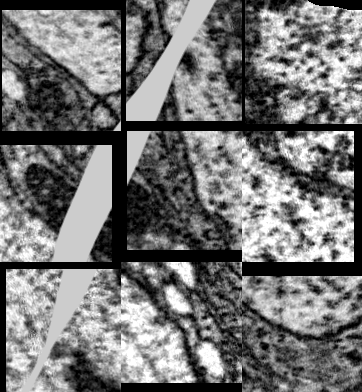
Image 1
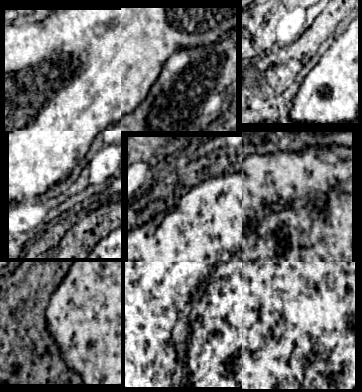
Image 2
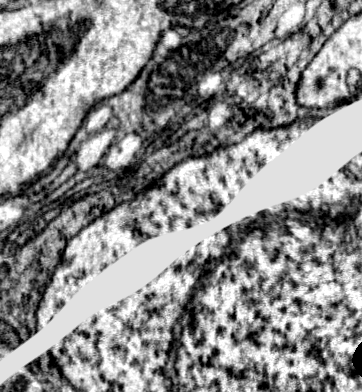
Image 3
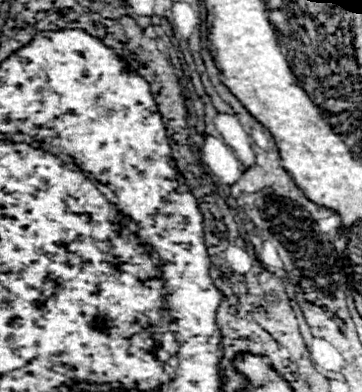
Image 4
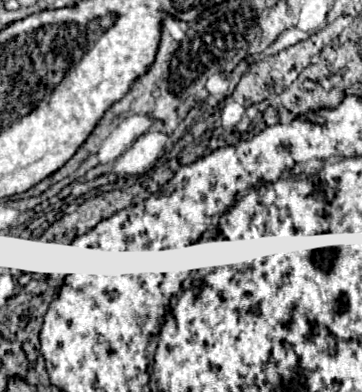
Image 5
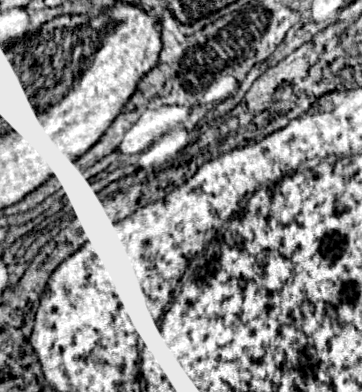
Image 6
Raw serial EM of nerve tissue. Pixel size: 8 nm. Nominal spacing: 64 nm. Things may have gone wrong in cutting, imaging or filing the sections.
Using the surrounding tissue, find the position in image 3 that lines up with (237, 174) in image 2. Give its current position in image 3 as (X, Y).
(219, 155)

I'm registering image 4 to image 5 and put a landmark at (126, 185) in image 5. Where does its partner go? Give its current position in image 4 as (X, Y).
(194, 143)

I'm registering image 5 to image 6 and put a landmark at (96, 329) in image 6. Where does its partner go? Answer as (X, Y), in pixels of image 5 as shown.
(103, 332)

